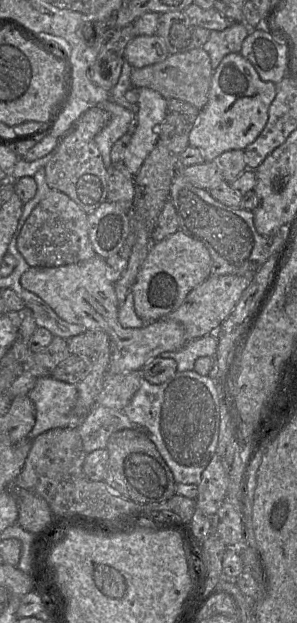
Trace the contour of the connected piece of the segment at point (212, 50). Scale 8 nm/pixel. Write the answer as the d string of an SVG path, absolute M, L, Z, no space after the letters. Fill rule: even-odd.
M240 22L233 23L222 31L211 31L208 41L202 48L209 54L214 70L226 55L240 53L242 43L251 30L244 22Z

